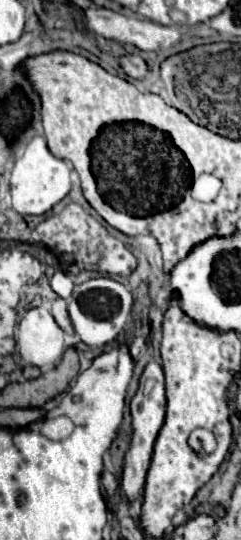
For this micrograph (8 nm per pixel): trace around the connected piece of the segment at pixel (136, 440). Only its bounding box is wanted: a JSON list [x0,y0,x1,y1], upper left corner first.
[121,361,165,499]

